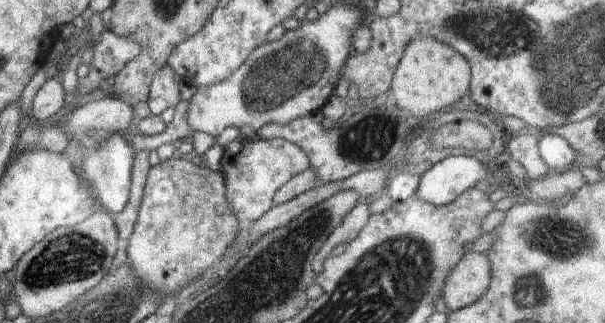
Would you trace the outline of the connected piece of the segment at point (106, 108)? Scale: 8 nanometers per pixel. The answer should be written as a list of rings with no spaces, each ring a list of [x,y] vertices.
[[[100,99],[100,100],[92,100],[91,102],[87,102],[87,104],[83,104],[81,108],[77,108],[73,114],[71,114],[71,118],[69,118],[69,122],[67,122],[67,126],[65,126],[65,130],[69,132],[73,137],[79,137],[80,135],[84,135],[86,132],[93,130],[94,132],[99,132],[100,134],[126,134],[127,128],[133,124],[135,120],[133,119],[133,108],[131,105],[126,104],[125,101],[121,99]]]

